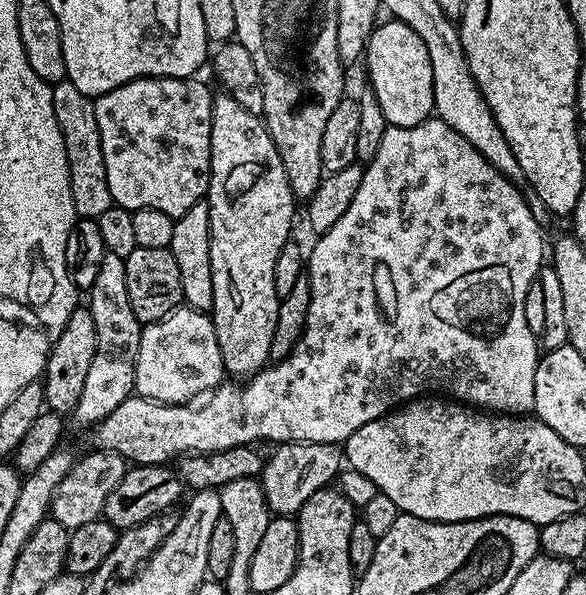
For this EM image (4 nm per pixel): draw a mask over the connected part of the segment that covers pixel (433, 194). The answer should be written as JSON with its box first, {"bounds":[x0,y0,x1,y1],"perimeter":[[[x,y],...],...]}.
{"bounds":[90,117,544,465],"perimeter":[[[428,117],[415,127],[388,126],[385,137],[381,137],[381,149],[377,157],[363,167],[361,186],[357,189],[349,209],[333,225],[333,229],[322,232],[312,245],[305,259],[305,267],[311,276],[311,300],[307,328],[299,338],[297,346],[284,359],[268,365],[251,376],[240,386],[235,381],[224,381],[206,396],[207,403],[180,405],[178,403],[154,403],[151,399],[132,397],[121,401],[109,417],[96,423],[90,432],[96,448],[101,451],[116,451],[123,459],[135,465],[167,465],[176,457],[189,454],[207,455],[237,446],[259,445],[262,439],[272,439],[272,444],[280,443],[338,443],[346,444],[349,436],[357,433],[361,425],[380,419],[388,411],[406,404],[412,399],[438,393],[450,397],[464,405],[482,409],[488,413],[502,413],[516,417],[534,412],[535,398],[533,385],[537,377],[537,365],[541,358],[541,347],[537,337],[525,321],[525,297],[529,285],[536,282],[544,266],[543,260],[544,228],[533,219],[529,205],[522,193],[489,163],[456,129],[451,129],[438,117]]]}

